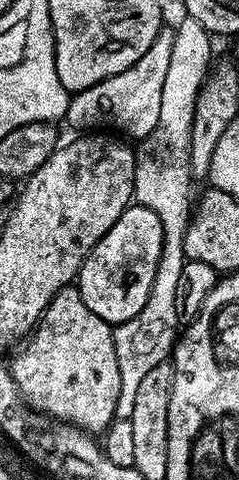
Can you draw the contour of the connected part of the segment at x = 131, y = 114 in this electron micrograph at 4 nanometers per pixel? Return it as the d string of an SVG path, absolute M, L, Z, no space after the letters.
M172 27L160 28L154 44L129 69L115 74L85 90L74 93L67 103L64 116L66 124L77 132L94 131L98 124L107 126L128 139L148 139L160 122L162 87L165 84L166 71L169 70L170 55L173 50L175 32Z

